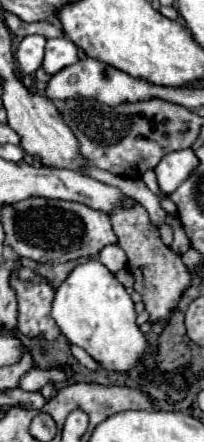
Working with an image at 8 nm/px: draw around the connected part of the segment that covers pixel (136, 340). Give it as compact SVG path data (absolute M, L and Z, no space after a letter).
M87 260L71 270L55 292L53 318L71 344L81 346L107 370L127 372L145 352L147 340L135 324L135 304L115 274L99 260Z

